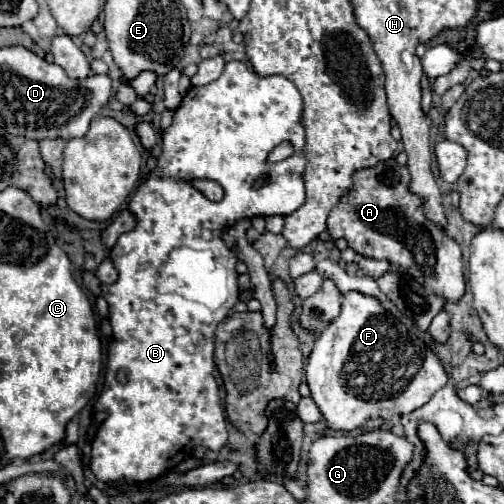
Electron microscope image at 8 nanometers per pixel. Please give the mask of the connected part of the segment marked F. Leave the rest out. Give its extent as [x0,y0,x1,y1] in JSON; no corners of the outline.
[306,292,448,432]

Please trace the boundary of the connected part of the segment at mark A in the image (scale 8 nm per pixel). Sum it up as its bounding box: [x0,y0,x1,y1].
[328,158,464,300]

